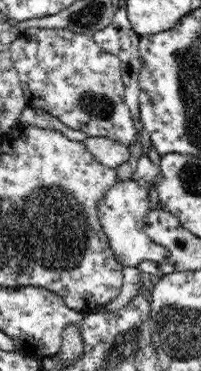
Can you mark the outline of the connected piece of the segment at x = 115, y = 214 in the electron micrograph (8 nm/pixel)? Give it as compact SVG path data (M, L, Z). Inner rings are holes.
M121 180L109 188L104 198L98 203L98 216L103 233L109 240L109 248L117 256L123 268L138 268L143 261L161 264L169 258L169 250L154 243L144 231L144 219L148 214L150 196L153 190L145 190L135 180Z

